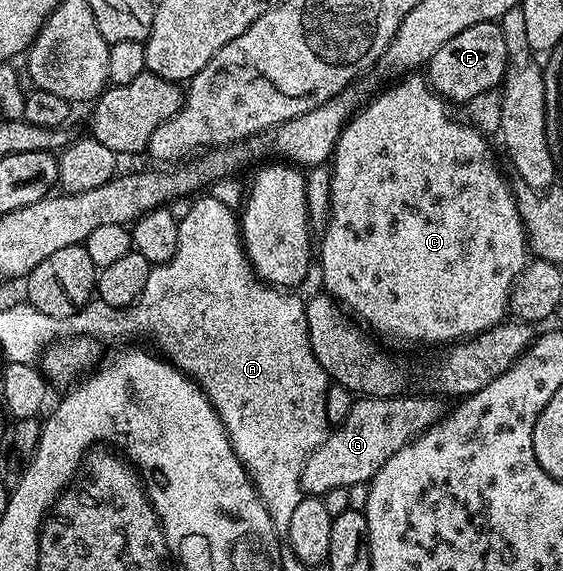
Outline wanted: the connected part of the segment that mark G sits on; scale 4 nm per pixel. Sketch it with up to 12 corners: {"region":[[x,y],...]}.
{"region":[[358,399],[307,458],[302,493],[368,484],[445,400]]}

